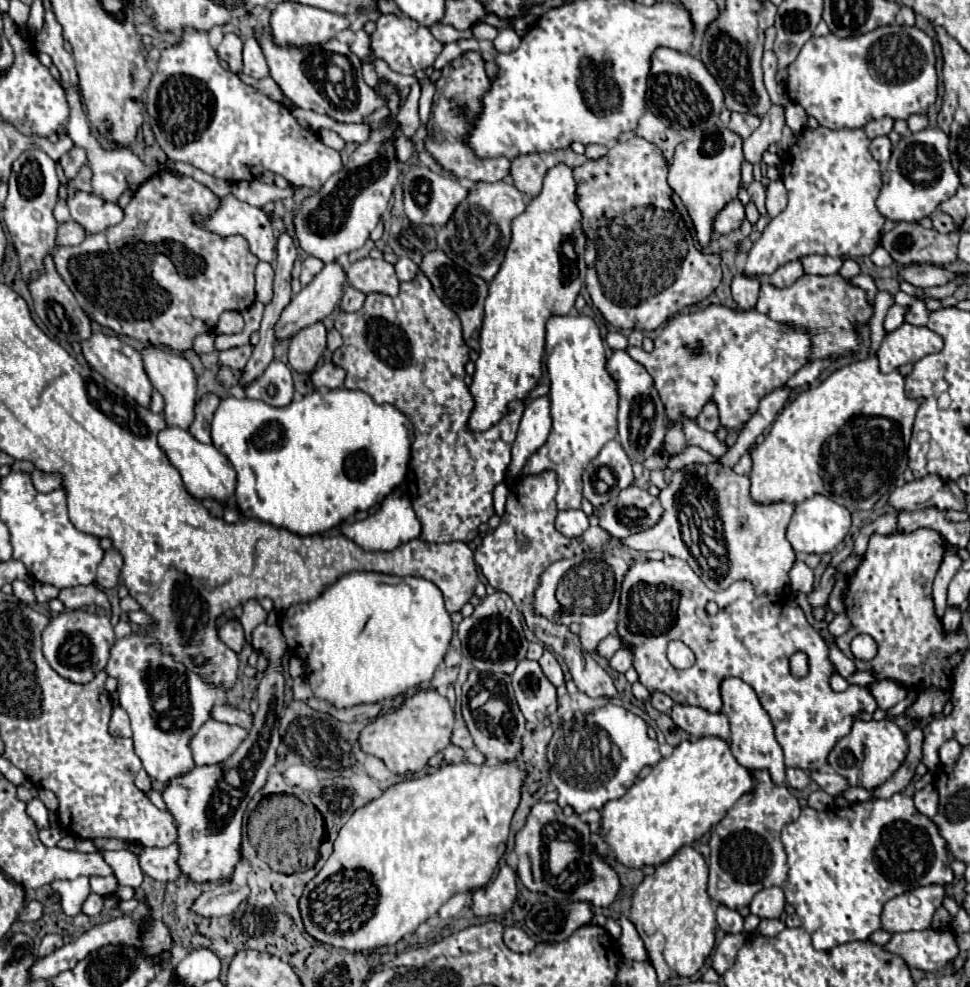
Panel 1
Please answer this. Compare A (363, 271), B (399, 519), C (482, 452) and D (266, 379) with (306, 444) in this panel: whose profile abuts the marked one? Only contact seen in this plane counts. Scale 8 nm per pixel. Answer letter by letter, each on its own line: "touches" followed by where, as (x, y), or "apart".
A: apart
B: touches (389, 495)
C: touches (400, 411)
D: touches (269, 403)

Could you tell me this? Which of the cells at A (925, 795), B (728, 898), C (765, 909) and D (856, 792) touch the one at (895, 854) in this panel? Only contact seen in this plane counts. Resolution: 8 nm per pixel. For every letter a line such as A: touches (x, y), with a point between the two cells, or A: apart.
A: touches (918, 810)
B: touches (784, 846)
C: touches (784, 894)
D: touches (862, 801)

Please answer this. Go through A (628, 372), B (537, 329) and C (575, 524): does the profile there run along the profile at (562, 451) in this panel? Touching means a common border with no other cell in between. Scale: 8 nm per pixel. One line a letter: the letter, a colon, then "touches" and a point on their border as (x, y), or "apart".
A: touches (616, 391)
B: touches (545, 336)
C: touches (569, 509)

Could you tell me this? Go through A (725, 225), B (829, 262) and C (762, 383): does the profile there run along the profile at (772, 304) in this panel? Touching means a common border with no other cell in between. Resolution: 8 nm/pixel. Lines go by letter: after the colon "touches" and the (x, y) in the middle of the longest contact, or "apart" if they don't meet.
A: apart
B: touches (821, 275)
C: touches (790, 325)

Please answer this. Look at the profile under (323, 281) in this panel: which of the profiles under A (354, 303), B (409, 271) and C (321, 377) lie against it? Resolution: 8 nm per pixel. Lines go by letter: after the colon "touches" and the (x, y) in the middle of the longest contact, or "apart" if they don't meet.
A: touches (341, 297)
B: apart
C: apart

